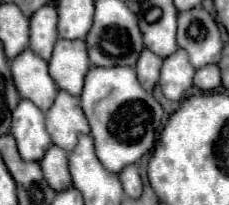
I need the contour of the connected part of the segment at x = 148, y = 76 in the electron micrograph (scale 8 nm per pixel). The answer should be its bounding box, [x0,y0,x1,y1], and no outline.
[137,49,163,91]

